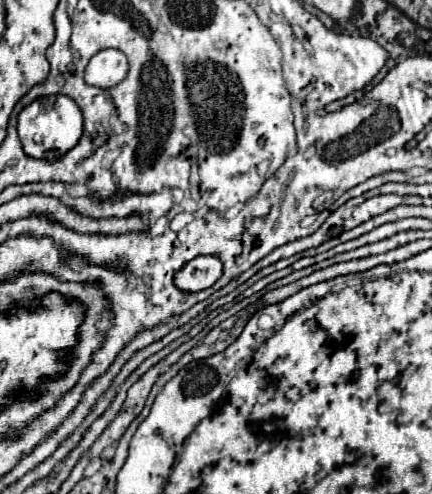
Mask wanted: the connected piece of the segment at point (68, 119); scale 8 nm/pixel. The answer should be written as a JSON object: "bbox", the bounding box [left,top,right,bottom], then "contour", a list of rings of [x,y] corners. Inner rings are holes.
{"bbox":[19,95,83,159],"contour":[[[49,95],[33,101],[19,113],[19,139],[23,145],[23,151],[33,159],[59,159],[67,151],[71,151],[81,135],[83,135],[83,115],[77,103],[71,97],[65,95]],[[55,151],[55,155],[47,155]]]}

